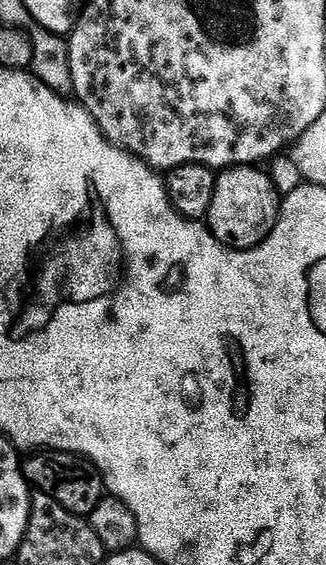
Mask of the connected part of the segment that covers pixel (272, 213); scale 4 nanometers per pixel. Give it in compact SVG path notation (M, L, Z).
M237 164L216 173L217 185L209 207L207 227L219 243L229 248L255 248L277 225L283 196L277 193L272 178L261 170L251 164Z

